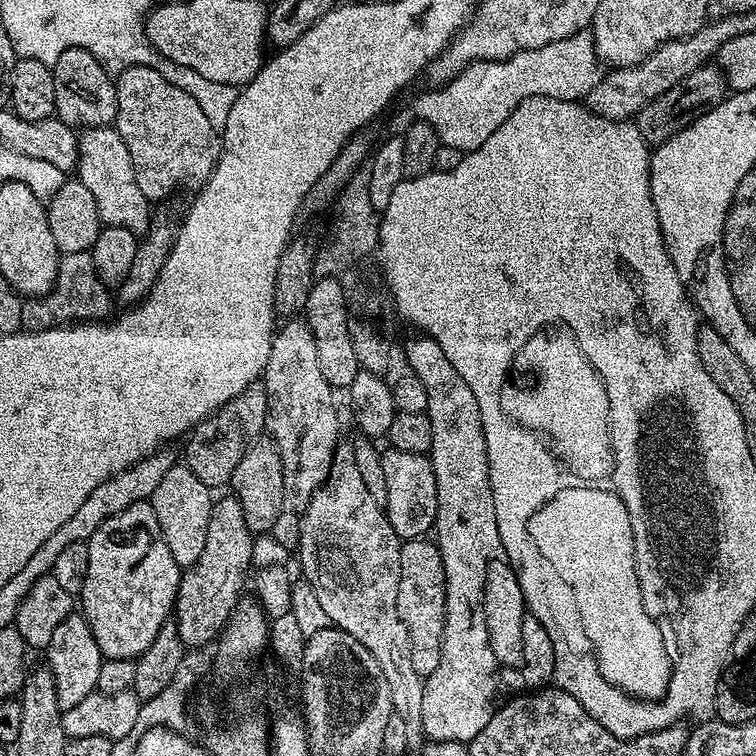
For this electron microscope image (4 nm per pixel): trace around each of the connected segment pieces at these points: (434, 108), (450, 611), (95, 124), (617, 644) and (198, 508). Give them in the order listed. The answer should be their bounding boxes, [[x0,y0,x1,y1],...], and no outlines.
[[408,31,602,153],[407,334,554,745],[51,48,118,130],[538,486,673,700],[150,464,214,568]]

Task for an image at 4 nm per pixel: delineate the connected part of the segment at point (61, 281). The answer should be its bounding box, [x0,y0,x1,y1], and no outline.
[22,251,114,330]

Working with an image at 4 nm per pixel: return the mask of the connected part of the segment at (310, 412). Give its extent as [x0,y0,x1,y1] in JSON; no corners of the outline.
[262,318,341,514]

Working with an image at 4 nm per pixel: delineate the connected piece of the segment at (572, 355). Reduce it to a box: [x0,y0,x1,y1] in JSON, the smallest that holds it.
[505,326,616,481]

